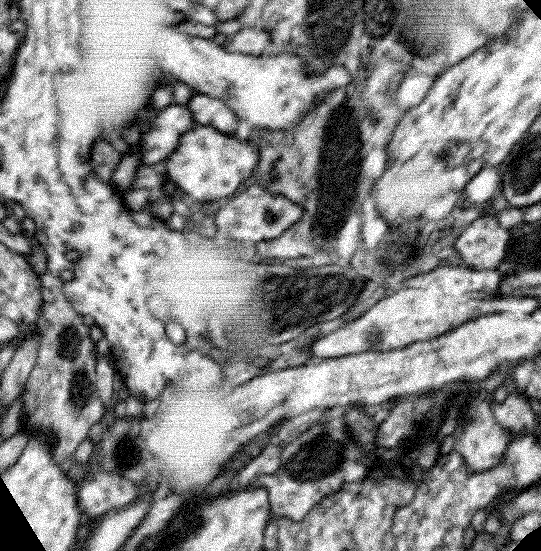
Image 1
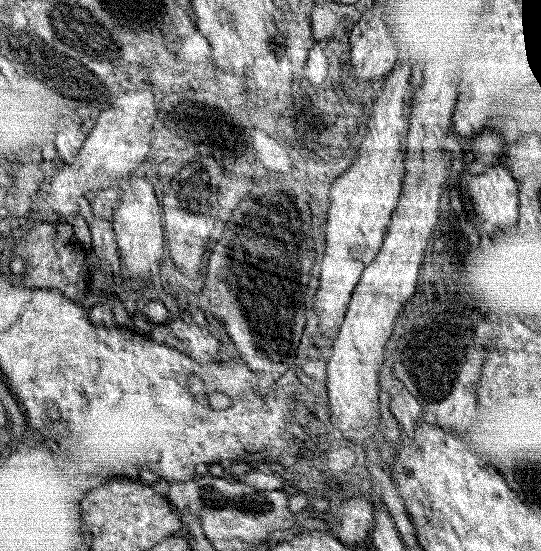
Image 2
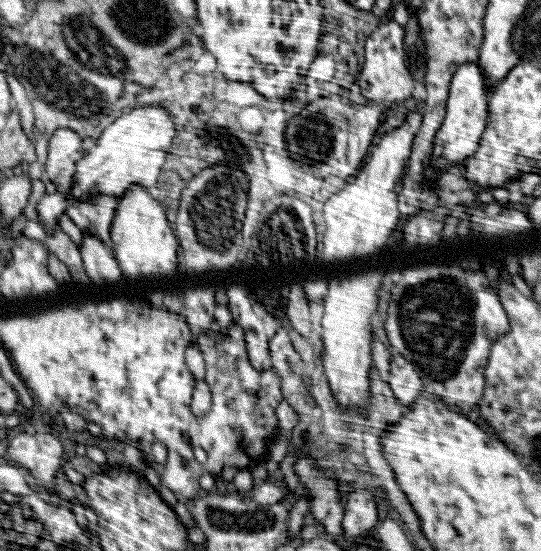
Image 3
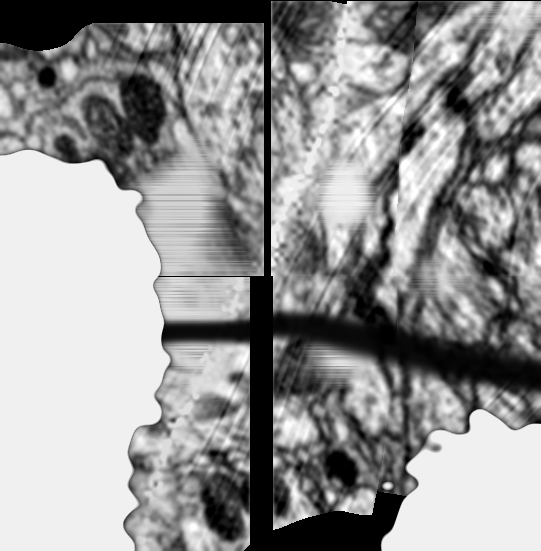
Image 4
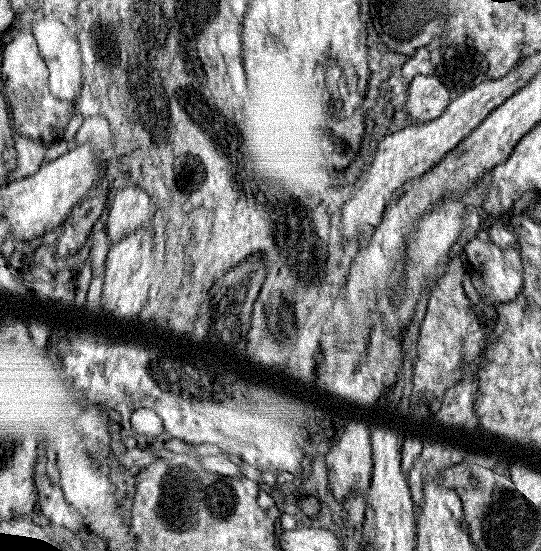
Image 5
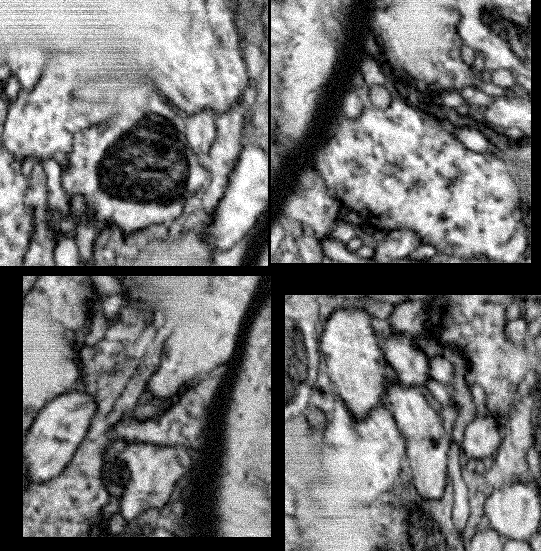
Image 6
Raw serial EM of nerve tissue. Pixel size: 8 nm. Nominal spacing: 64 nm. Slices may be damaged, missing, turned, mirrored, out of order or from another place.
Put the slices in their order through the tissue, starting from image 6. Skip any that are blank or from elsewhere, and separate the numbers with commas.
6, 3, 2, 1, 4, 5

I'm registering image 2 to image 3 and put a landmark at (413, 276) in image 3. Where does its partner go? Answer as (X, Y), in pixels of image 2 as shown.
(420, 316)

